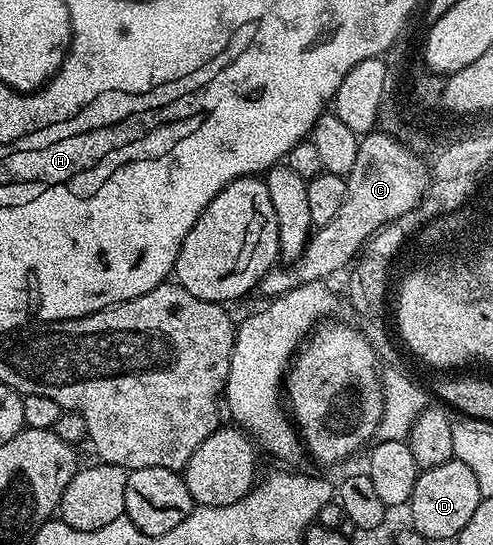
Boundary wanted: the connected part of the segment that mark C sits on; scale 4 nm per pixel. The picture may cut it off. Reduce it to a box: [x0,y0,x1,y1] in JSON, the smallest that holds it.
[259,131,422,299]

